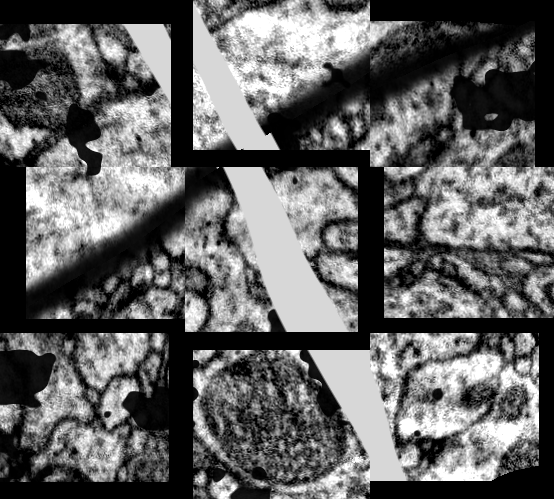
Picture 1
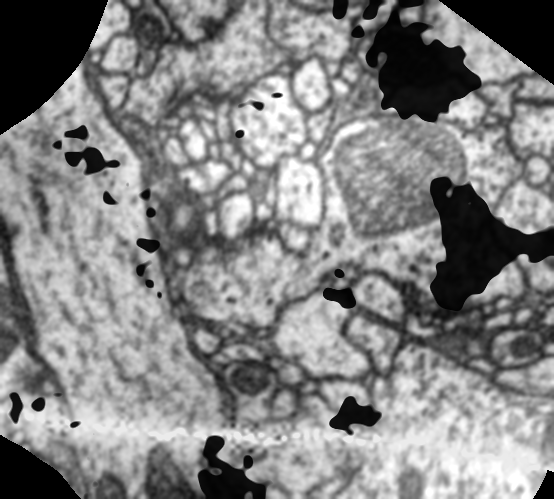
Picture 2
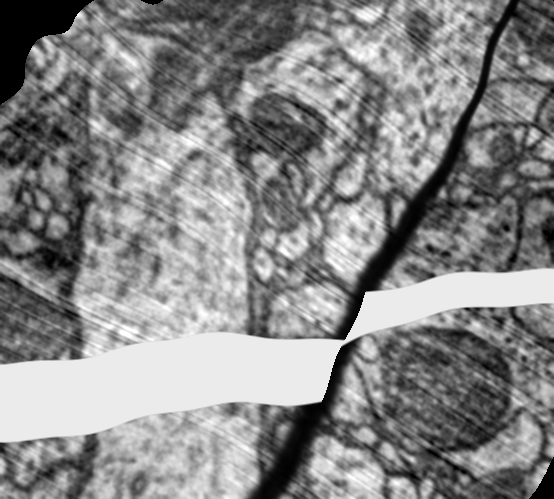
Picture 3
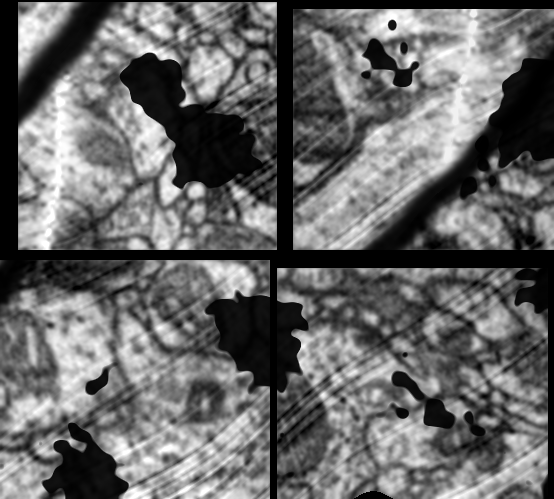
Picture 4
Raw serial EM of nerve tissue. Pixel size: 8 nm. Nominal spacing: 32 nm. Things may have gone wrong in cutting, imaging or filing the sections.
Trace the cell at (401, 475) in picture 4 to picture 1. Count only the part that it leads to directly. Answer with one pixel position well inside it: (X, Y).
(406, 456)

